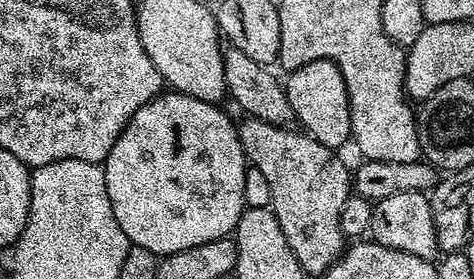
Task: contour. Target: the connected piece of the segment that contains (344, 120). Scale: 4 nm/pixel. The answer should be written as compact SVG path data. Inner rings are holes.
M310 60L310 64L302 64L287 75L284 91L292 109L293 119L303 133L334 151L339 151L340 146L349 145L352 137L350 100L346 92L346 80L342 80L342 72L333 62Z

